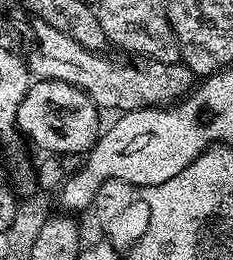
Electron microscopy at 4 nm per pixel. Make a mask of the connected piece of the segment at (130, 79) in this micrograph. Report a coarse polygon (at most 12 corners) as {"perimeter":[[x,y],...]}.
{"perimeter":[[44,19],[22,29],[26,68],[83,89],[121,115],[171,106],[195,74],[153,59],[125,65]]}

